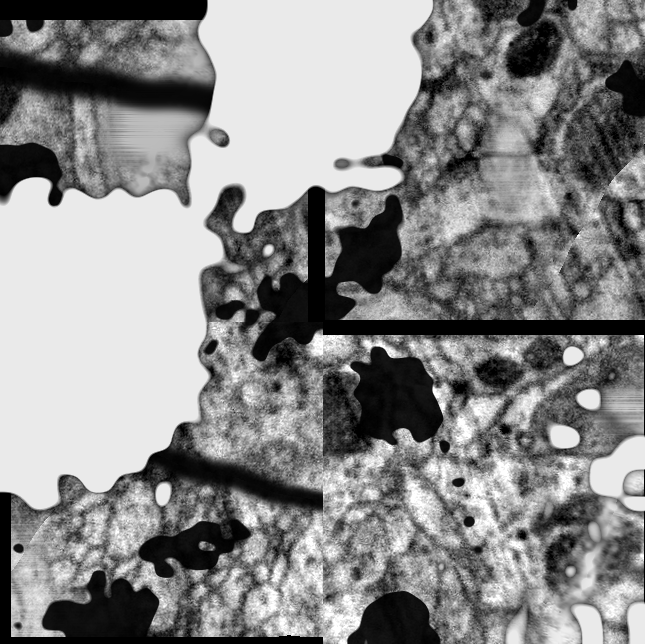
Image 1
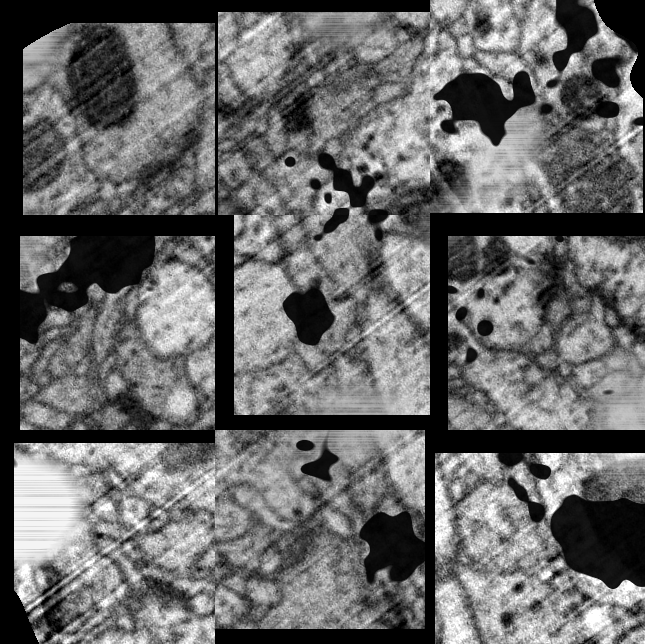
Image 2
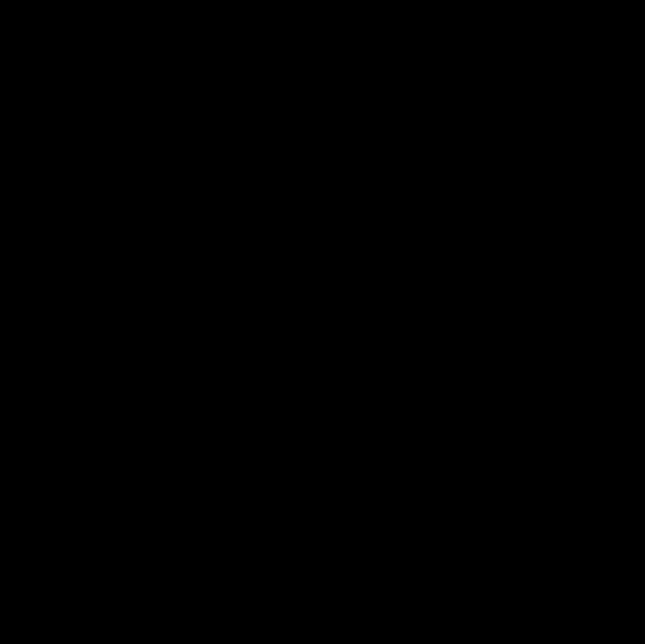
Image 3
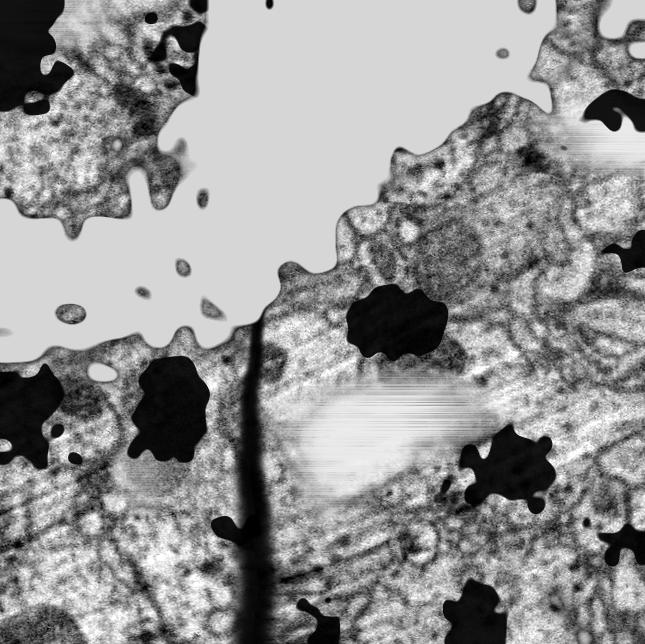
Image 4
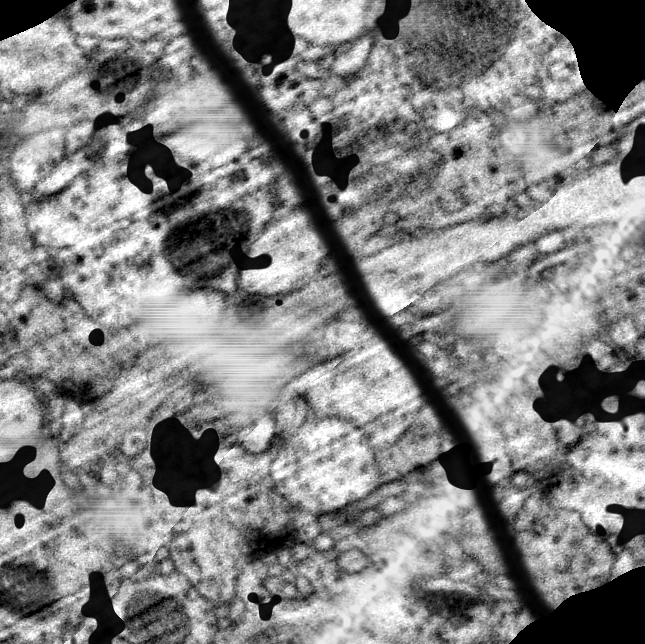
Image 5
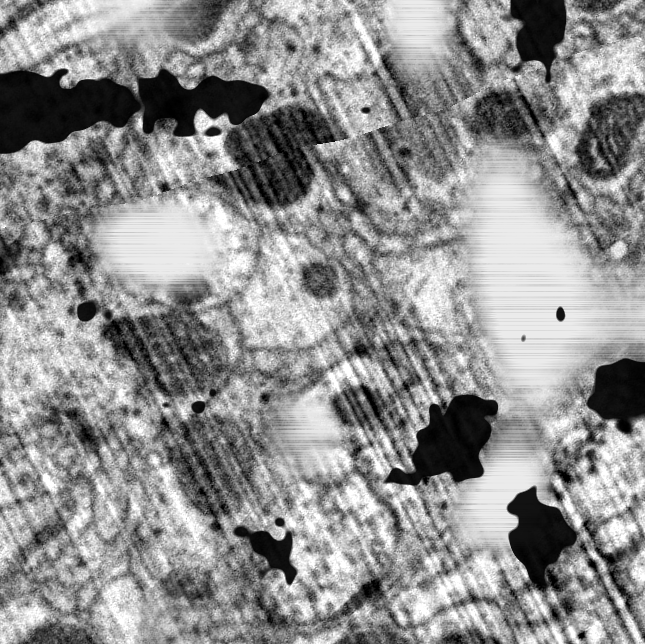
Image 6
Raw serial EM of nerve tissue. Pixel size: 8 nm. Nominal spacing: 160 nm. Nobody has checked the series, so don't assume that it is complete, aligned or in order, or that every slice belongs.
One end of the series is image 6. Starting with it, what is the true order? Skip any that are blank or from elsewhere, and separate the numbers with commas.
6, 4, 5, 2, 1

